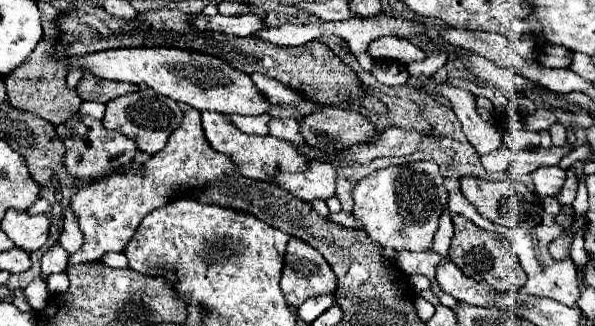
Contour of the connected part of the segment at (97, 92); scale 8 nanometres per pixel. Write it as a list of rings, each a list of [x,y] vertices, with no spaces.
[[[84,75],[76,87],[76,93],[80,95],[80,99],[84,101],[98,101],[98,103],[108,103],[114,97],[126,95],[138,91],[136,85],[132,83],[120,83],[120,81],[108,81],[108,79],[100,79],[96,75]]]

